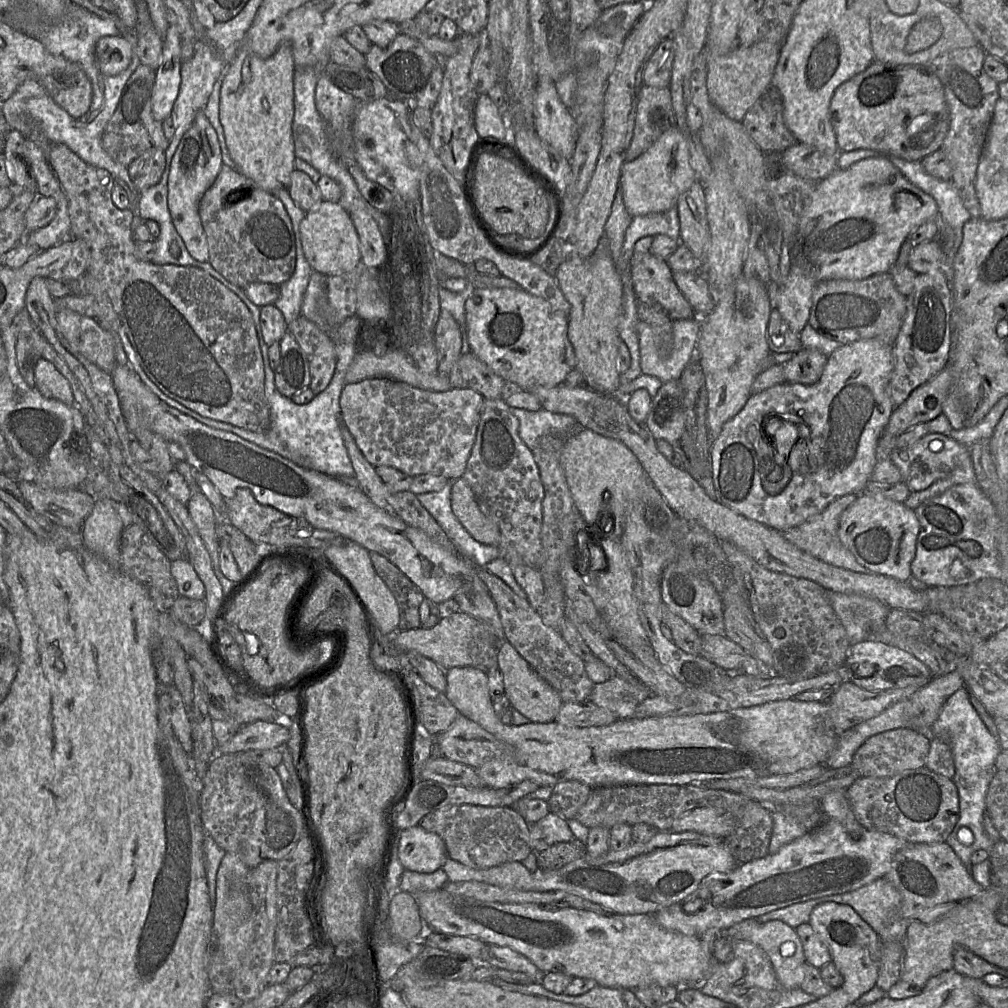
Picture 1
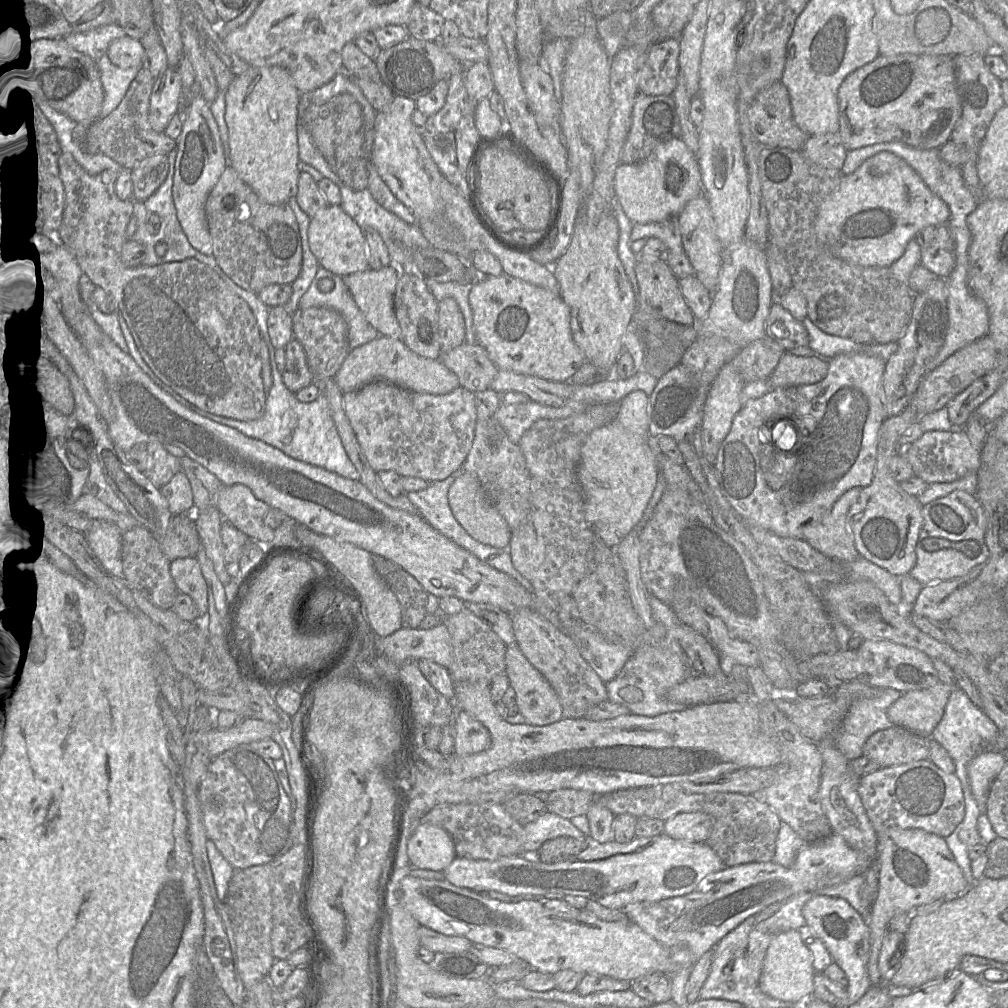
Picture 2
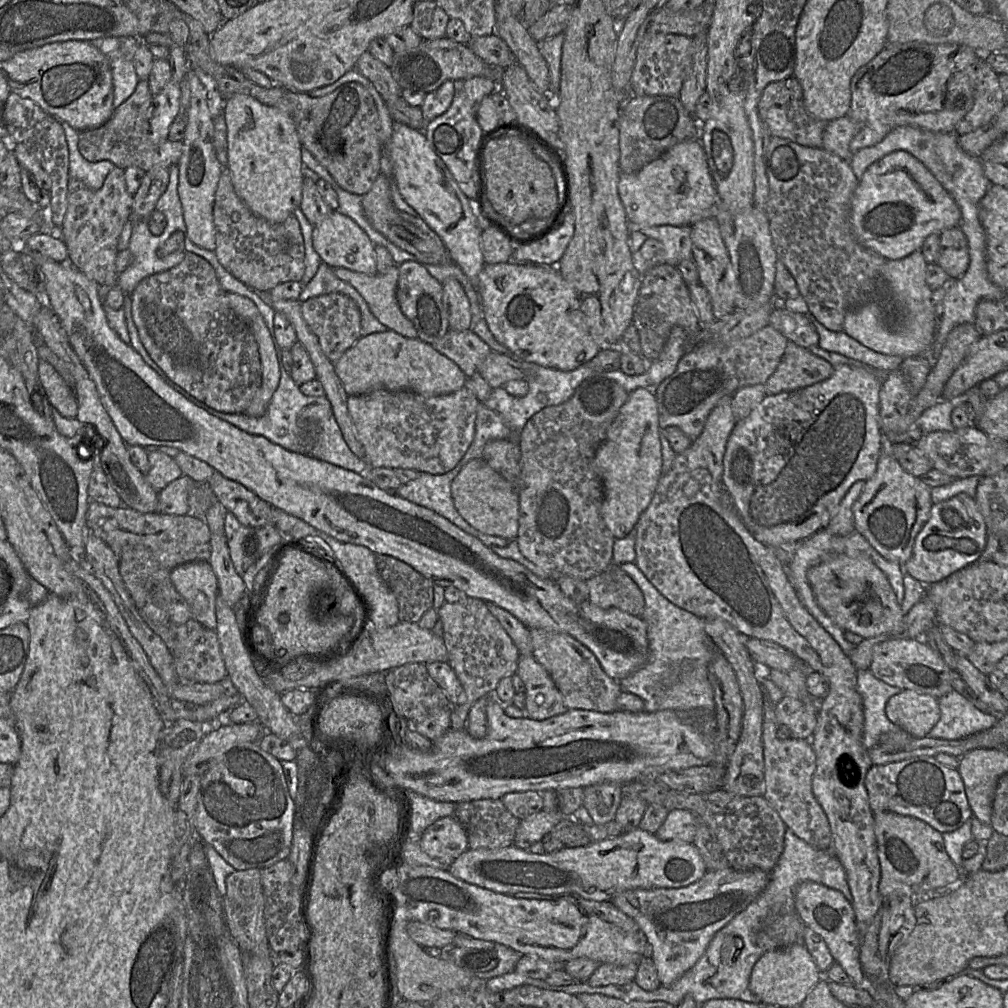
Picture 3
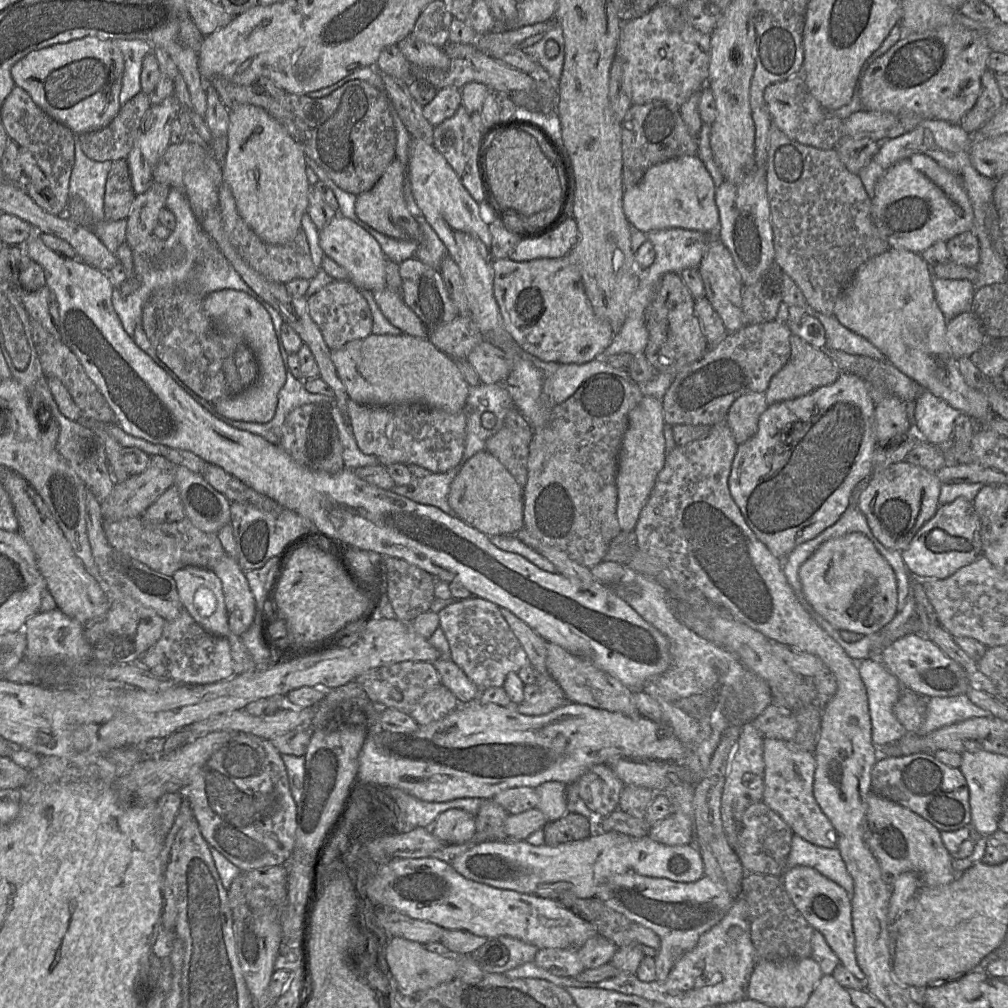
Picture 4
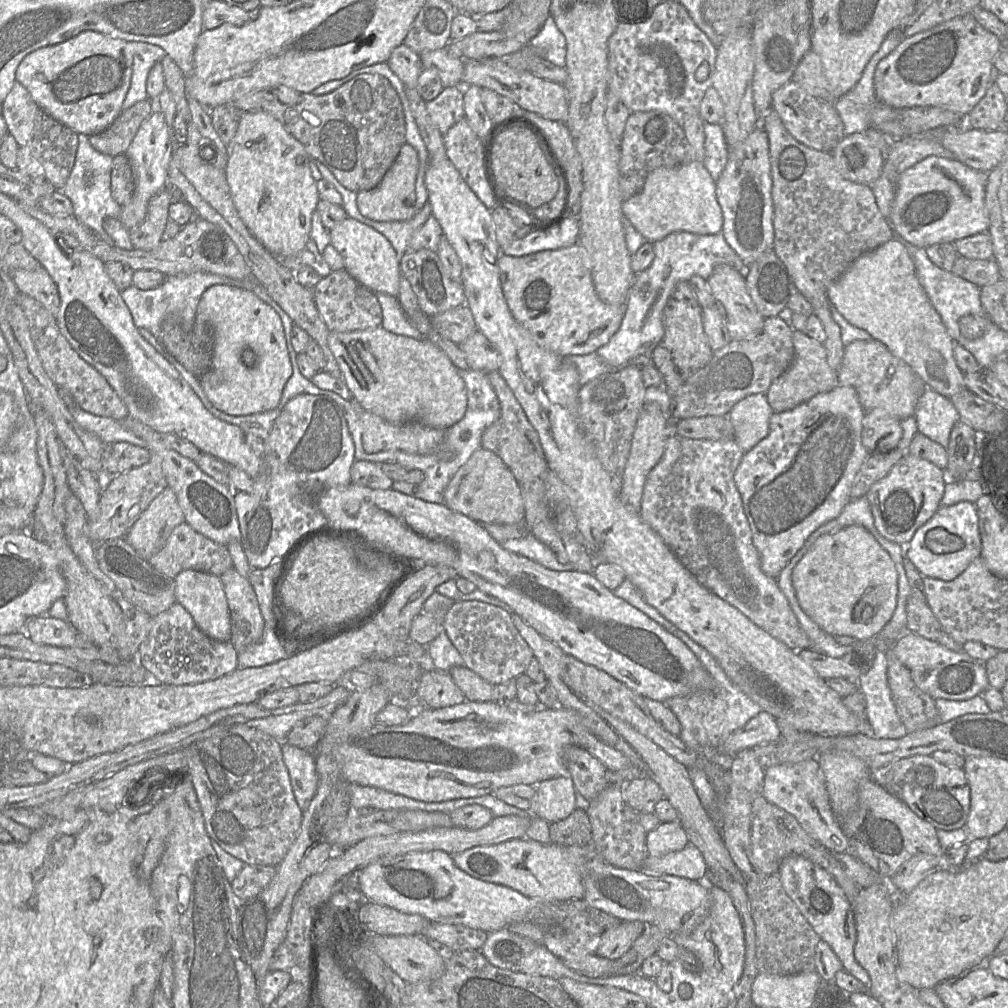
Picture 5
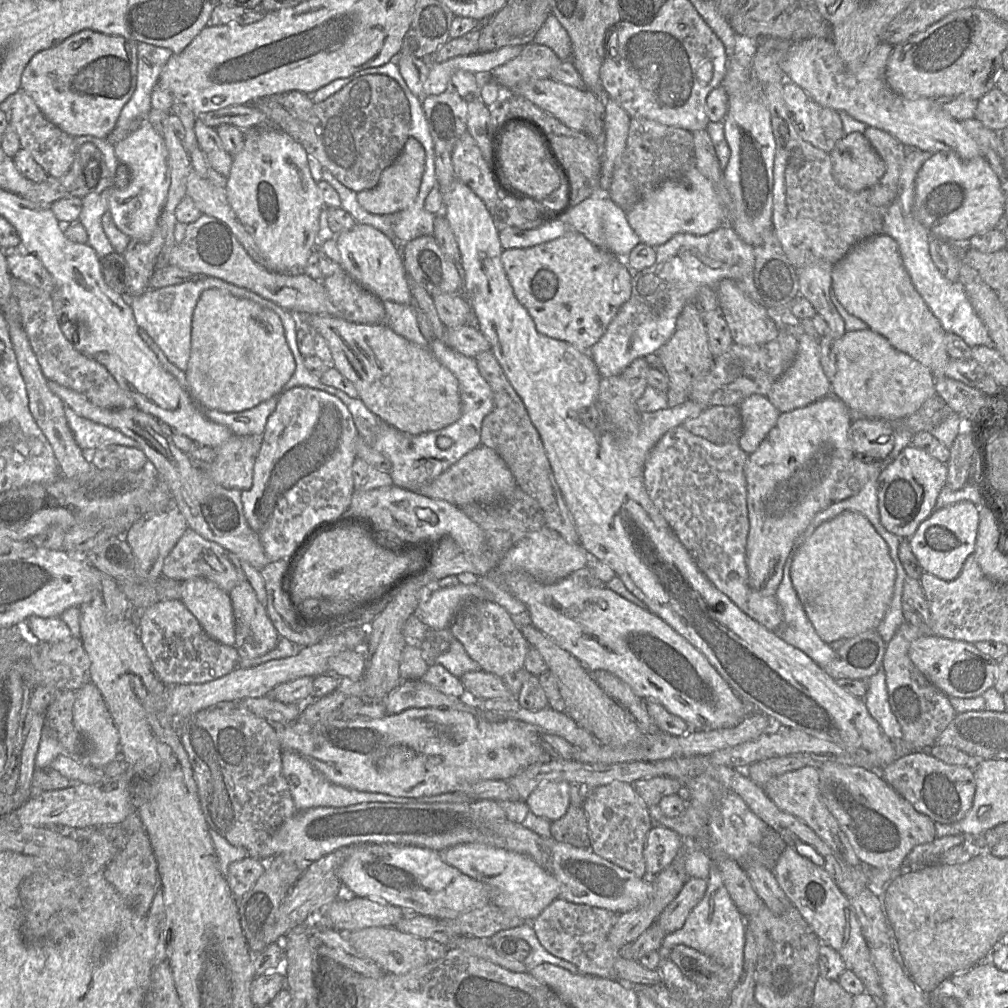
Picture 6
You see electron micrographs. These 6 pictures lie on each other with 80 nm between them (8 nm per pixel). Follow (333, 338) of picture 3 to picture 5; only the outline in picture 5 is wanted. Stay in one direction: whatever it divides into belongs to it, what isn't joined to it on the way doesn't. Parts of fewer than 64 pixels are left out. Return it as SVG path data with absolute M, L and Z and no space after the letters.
M345 269L322 277L312 291L316 308L329 331L350 332L381 325L382 309L375 293L359 284Z

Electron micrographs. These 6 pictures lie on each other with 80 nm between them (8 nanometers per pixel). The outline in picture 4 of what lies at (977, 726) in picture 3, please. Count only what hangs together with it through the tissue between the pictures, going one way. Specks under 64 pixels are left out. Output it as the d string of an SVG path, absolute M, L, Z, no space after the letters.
M966 694L926 699L925 717L919 728L919 732L909 734L925 735L941 727L972 717L988 717L992 715L988 710L974 704Z

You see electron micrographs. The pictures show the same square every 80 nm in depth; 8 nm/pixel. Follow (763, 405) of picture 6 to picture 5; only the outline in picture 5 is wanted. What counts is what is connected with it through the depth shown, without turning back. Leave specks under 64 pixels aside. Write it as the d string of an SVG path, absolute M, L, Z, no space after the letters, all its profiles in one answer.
M751 394L732 407L728 417L733 426L733 439L744 453L768 435L773 413L765 394Z

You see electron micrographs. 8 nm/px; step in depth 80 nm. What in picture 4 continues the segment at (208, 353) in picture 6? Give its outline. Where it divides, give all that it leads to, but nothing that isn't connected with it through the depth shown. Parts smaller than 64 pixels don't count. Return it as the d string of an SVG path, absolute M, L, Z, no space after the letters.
M233 289L216 290L208 294L203 301L203 310L224 337L227 354L232 355L236 346L246 343L255 353L259 366L258 378L251 387L235 396L217 401L214 408L233 420L268 422L275 414L278 394L286 381L286 368L270 314L254 297Z

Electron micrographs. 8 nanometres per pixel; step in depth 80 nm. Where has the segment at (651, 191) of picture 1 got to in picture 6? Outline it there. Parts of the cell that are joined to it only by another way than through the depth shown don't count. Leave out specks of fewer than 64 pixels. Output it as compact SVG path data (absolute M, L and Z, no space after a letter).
M697 167L680 179L662 183L629 209L626 216L641 243L653 248L666 243L676 234L704 236L725 225L724 211L717 193Z

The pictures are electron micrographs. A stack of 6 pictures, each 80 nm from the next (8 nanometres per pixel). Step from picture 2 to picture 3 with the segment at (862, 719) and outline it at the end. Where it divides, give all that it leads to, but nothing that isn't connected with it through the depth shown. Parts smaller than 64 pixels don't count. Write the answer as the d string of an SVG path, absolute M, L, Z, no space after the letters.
M869 669L857 670L857 690L864 712L862 743L866 749L877 746L879 737L899 728L889 720L885 709L888 700L901 689L876 678Z

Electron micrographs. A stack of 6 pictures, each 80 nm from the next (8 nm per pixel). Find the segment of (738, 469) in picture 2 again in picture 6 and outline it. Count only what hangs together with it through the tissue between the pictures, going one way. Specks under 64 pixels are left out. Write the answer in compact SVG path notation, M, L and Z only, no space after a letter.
M826 396L803 408L780 414L766 438L749 455L744 468L749 518L746 563L749 584L755 590L775 595L796 539L814 516L833 502L832 492L840 474L855 457L849 439L852 422L850 410L843 401L837 396Z

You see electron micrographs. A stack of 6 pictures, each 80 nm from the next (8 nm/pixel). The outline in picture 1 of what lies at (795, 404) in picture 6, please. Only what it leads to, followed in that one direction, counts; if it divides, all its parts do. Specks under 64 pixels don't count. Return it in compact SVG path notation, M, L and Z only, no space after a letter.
M802 347L783 364L784 382L815 384L822 376L827 356L817 349Z

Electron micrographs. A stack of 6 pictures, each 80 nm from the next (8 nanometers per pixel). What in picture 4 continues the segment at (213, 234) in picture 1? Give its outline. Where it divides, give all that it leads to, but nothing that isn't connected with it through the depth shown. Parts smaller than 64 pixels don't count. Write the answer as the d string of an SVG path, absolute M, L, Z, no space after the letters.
M225 181L218 187L217 209L220 213L223 230L230 244L255 271L267 279L283 284L296 278L311 280L315 277L318 267L312 261L307 236L302 228L299 229L291 242L284 245L273 245L262 241L238 213L234 196Z

